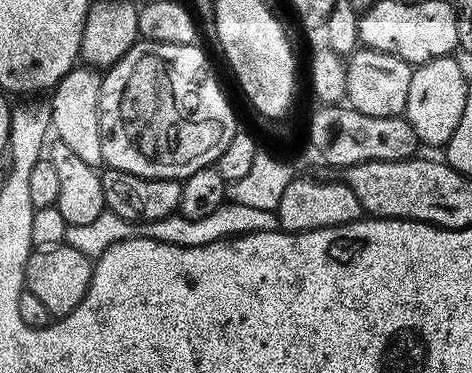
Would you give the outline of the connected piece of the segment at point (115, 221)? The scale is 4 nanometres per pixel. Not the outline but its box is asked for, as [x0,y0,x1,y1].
[65,202,278,260]

